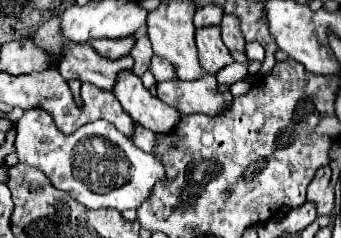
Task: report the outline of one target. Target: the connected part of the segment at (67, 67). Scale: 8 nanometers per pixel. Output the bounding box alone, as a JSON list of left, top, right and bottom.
[59,44,133,92]

